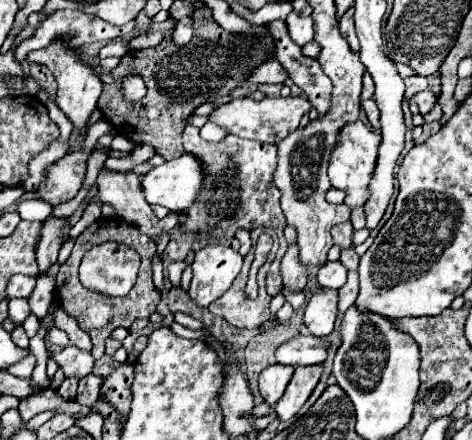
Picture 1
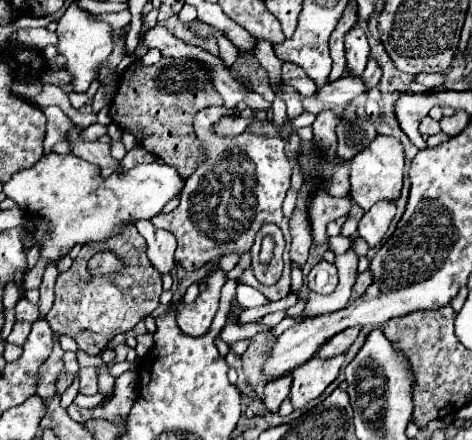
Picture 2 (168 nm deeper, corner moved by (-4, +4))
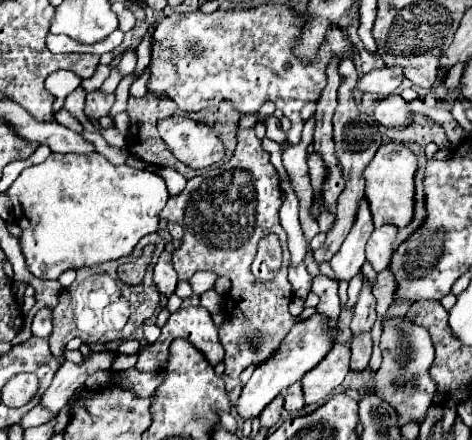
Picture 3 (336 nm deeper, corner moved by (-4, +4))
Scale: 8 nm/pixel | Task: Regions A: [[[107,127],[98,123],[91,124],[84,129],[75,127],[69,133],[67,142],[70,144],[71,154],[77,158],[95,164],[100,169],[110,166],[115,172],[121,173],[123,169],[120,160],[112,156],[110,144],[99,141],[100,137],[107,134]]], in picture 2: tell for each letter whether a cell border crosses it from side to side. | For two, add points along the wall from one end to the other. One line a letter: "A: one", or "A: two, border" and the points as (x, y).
A: two, border (80, 129), (79, 135), (83, 140), (98, 141)

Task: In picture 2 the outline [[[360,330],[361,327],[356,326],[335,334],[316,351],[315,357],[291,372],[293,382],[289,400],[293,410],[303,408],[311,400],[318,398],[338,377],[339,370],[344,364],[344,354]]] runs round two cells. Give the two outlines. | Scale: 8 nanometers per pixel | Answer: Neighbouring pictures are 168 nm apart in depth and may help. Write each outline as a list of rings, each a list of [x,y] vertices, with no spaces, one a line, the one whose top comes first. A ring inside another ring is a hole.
[[[351,327],[342,330],[334,337],[328,339],[319,350],[316,351],[315,357],[320,359],[333,358],[333,356],[344,355],[348,348],[353,344],[359,335],[361,327]]]
[[[344,355],[327,359],[312,357],[292,371],[293,382],[289,394],[292,409],[303,408],[318,398],[338,377],[344,360]]]

